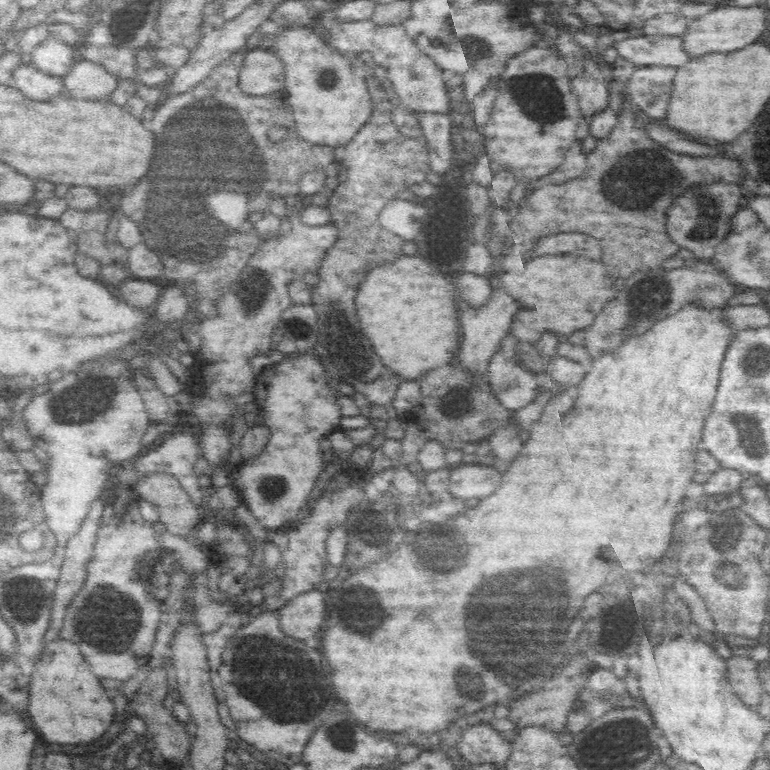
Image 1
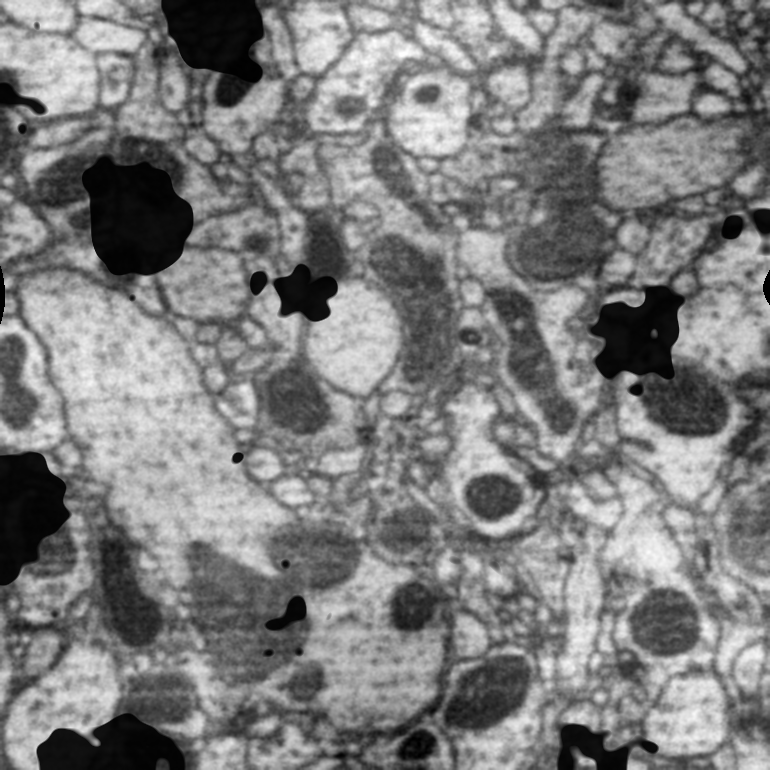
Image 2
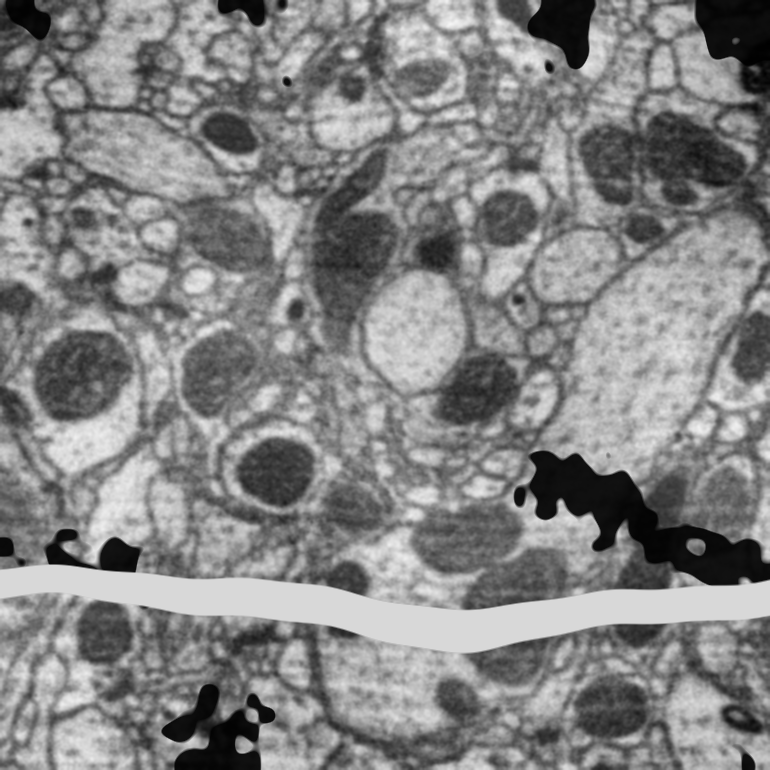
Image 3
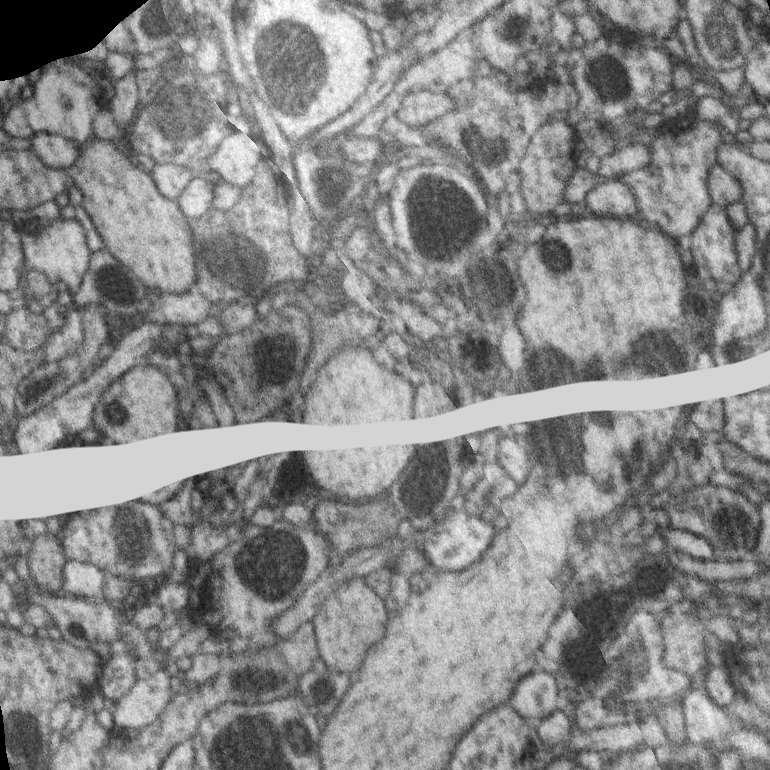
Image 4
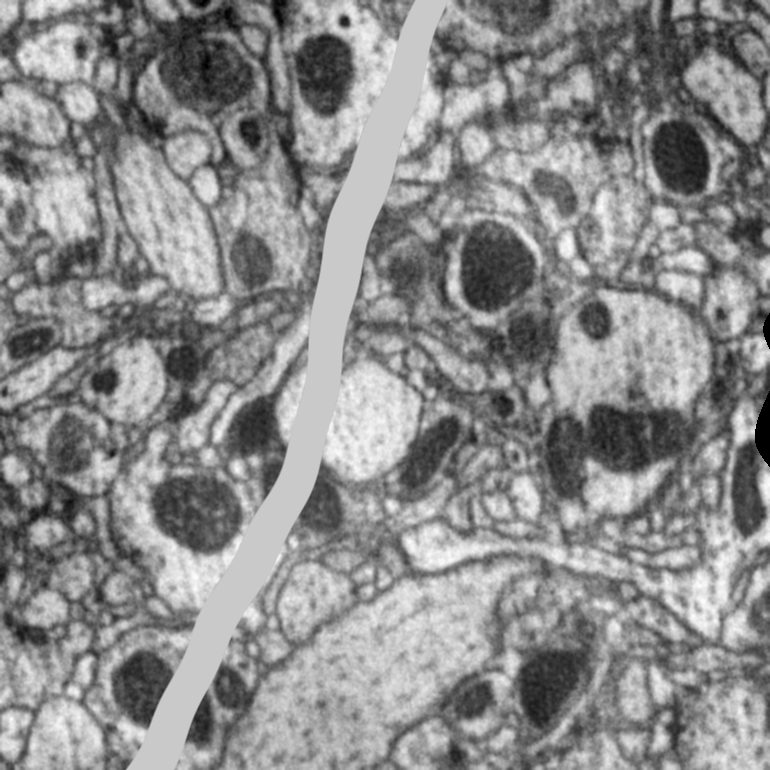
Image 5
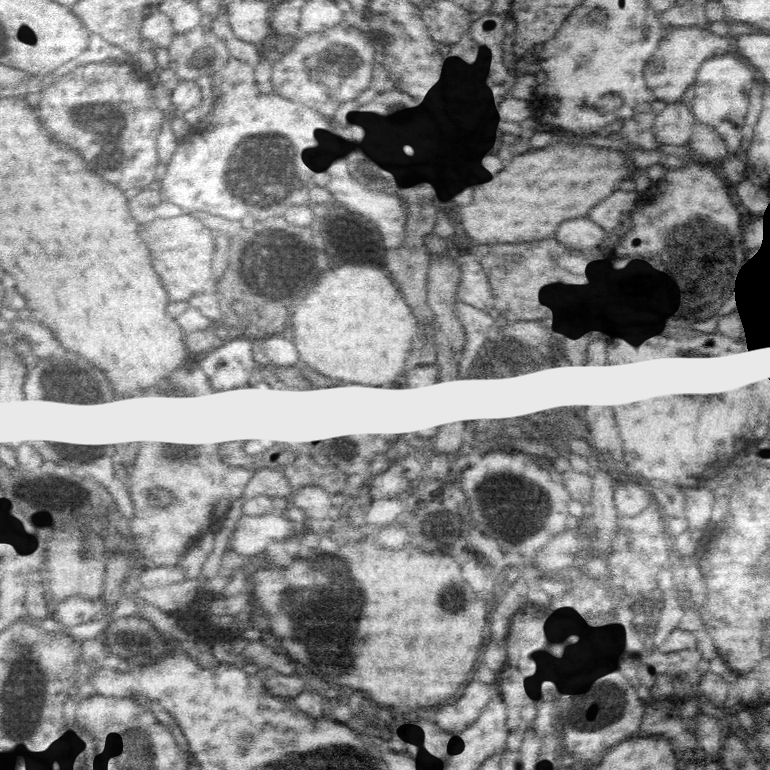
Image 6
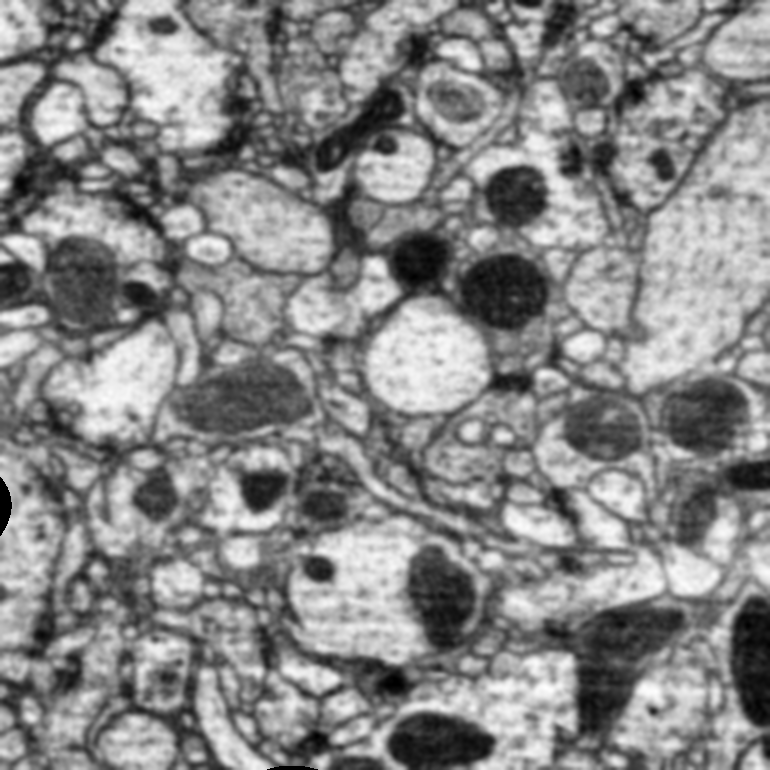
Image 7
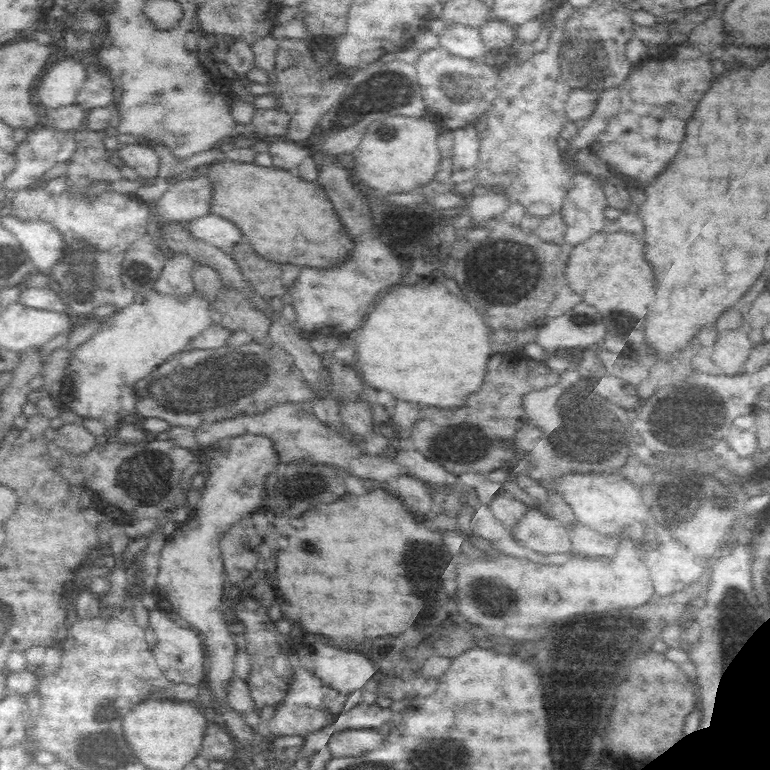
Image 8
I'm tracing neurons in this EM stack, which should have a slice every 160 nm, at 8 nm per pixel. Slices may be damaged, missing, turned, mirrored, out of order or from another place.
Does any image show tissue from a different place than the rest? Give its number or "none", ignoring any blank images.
none

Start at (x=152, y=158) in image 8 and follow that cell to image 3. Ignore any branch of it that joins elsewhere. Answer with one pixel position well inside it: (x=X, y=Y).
(x=66, y=93)

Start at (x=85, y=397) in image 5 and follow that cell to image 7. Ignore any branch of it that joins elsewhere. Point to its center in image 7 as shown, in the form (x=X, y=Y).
(x=395, y=167)

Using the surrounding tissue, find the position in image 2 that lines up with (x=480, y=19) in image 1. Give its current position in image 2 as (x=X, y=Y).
(x=293, y=7)

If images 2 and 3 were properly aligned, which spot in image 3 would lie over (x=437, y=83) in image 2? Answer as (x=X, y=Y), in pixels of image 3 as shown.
(x=332, y=72)

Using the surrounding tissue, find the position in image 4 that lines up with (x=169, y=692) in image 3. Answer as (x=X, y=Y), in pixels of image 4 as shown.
(x=593, y=74)

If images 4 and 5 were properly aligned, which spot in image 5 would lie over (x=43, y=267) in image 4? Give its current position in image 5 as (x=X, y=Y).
(x=56, y=221)

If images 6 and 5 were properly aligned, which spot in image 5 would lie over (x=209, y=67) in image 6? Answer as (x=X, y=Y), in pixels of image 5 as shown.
(x=81, y=572)

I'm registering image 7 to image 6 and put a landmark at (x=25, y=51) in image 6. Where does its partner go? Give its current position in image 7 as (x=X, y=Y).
(x=754, y=68)

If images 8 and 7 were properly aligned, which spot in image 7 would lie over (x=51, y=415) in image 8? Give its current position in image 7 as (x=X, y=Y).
(x=55, y=431)

